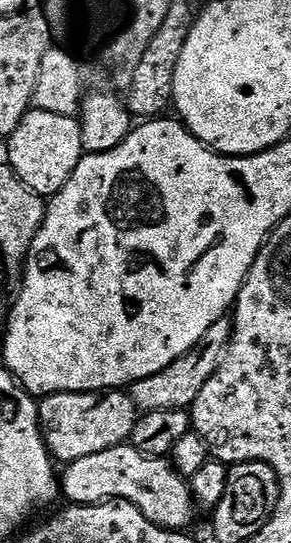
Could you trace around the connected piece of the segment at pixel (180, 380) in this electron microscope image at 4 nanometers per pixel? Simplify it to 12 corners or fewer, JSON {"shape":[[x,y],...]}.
{"shape":[[221,318],[163,372],[133,383],[138,411],[189,410],[221,367]]}

